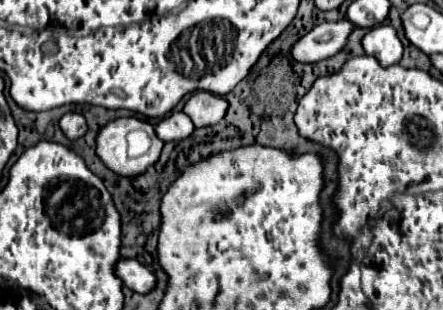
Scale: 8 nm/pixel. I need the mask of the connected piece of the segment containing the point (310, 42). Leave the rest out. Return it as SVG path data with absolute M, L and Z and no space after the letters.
M347 18L337 22L323 22L297 40L291 50L291 58L301 62L319 62L331 58L345 48L353 28L355 24Z

